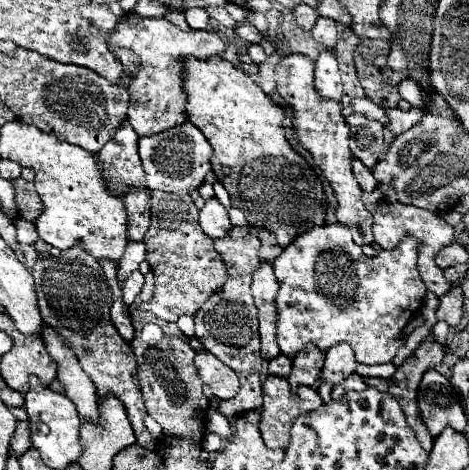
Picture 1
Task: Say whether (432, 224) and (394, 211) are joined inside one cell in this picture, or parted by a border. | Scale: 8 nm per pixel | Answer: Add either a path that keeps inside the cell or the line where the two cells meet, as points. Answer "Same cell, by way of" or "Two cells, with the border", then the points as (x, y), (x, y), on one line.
Same cell, by way of (427, 216)

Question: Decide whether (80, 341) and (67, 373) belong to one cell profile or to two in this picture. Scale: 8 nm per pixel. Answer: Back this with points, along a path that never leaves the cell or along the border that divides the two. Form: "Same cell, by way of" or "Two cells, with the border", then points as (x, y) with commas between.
Two cells, with the border (55, 332), (58, 333), (58, 336), (62, 336), (66, 344), (70, 345), (83, 371), (89, 375), (93, 383)

